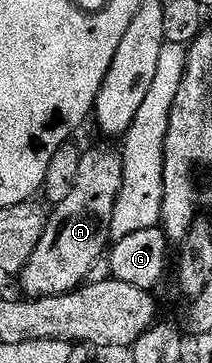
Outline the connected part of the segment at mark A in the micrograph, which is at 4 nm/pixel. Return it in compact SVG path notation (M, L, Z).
M94 147L83 154L80 173L76 173L76 185L72 185L68 201L57 204L51 210L54 212L49 212L40 245L28 257L28 265L24 265L20 276L23 296L67 295L89 280L92 265L107 254L112 213L123 181L122 156L115 148L113 151L110 147Z

